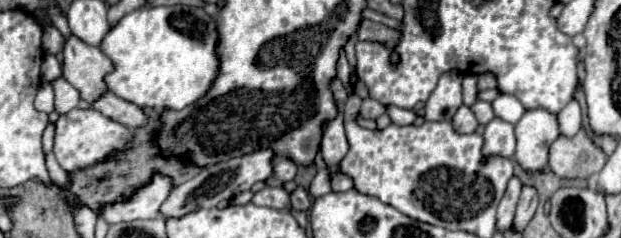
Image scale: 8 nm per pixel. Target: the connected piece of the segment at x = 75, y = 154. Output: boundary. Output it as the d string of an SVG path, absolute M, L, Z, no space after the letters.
M71 109L69 113L61 115L55 123L55 145L53 153L59 161L59 165L67 173L77 173L81 169L87 169L99 161L105 161L111 157L113 151L129 149L133 141L133 131L105 115L101 115L97 109Z

